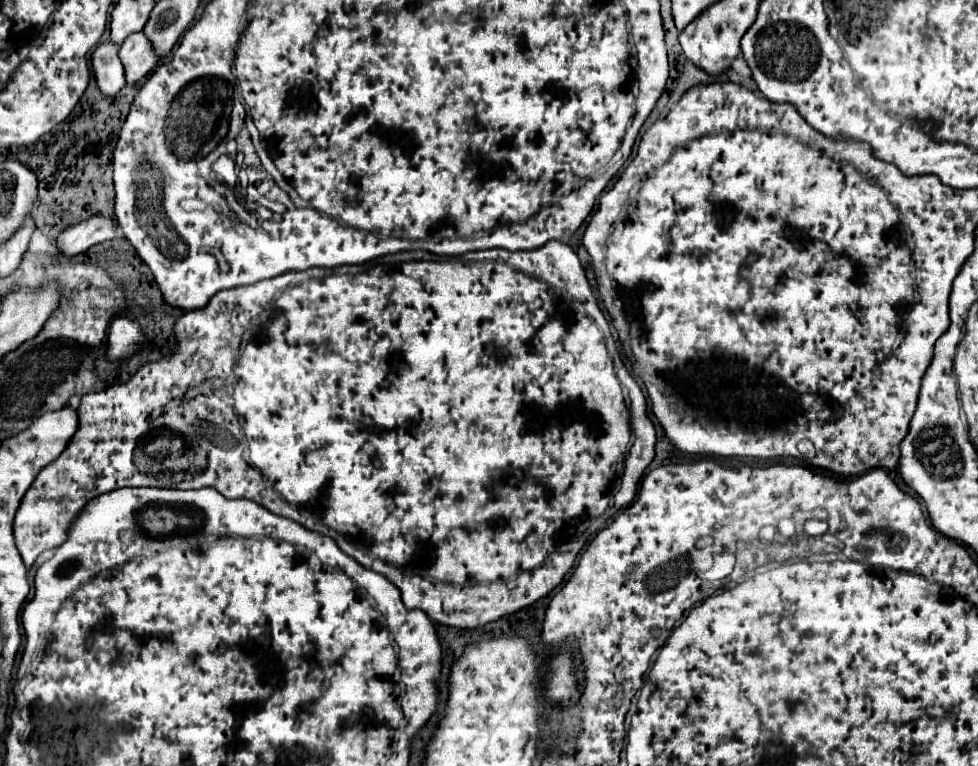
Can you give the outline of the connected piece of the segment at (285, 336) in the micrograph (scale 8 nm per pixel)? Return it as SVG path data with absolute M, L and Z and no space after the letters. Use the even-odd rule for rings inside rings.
M548 241L536 251L488 249L460 257L434 255L428 251L406 251L386 255L364 265L343 265L333 270L310 267L306 271L290 271L270 281L260 281L258 285L234 287L216 293L206 307L184 313L174 331L178 349L172 357L146 363L126 383L80 397L80 405L76 409L78 431L64 453L34 479L14 519L16 547L26 567L32 567L42 551L60 547L66 541L72 521L94 495L98 497L120 487L214 487L228 499L256 501L274 515L294 519L306 529L332 537L346 555L390 579L400 589L402 601L408 609L422 609L434 623L474 629L504 615L516 613L558 587L572 569L580 549L604 527L606 517L610 517L604 515L608 503L612 501L614 509L630 505L636 497L640 477L654 459L656 433L646 413L644 393L626 371L622 359L614 357L614 361L608 355L606 339L612 339L610 325L598 307L596 295L578 255L562 241ZM202 359L212 363L208 373L200 369ZM622 387L628 389L630 409L624 401Z

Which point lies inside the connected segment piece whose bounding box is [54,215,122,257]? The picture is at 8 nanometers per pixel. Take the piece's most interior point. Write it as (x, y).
(73, 241)

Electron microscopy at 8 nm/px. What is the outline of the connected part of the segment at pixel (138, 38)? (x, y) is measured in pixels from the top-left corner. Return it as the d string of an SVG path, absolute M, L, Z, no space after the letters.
M142 31L130 35L120 45L118 57L124 65L124 75L128 85L148 77L152 69L158 65L158 57L154 57L154 49L150 49L150 41L146 41L146 35Z

